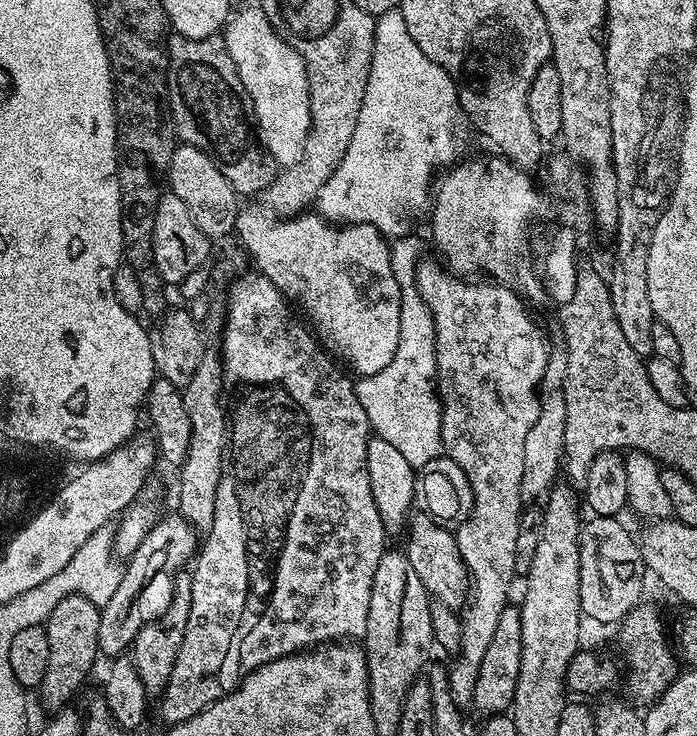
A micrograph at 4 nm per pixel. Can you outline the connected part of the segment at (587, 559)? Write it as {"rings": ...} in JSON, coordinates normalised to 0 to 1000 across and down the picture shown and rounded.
{"rings":[[[835,731],[831,735],[831,823],[834,836],[839,841],[849,841],[861,848],[878,848],[882,849],[895,841],[897,834],[900,834],[904,827],[910,826],[920,817],[921,799],[924,791],[921,788],[923,783],[927,783],[927,773],[924,761],[920,755],[917,738],[911,734],[844,734],[844,731]]]}

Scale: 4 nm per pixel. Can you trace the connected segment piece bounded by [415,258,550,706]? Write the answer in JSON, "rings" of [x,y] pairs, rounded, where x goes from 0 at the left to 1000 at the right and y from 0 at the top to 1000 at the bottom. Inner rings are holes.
{"rings":[[[604,352],[597,364],[600,398],[617,418],[626,454],[626,531],[631,541],[631,601],[636,613],[674,649],[677,696],[653,719],[654,740],[666,772],[674,784],[674,818],[667,819],[660,837],[661,880],[641,909],[646,943],[656,957],[677,955],[686,908],[703,878],[709,855],[720,829],[730,825],[729,798],[739,774],[739,738],[749,732],[746,723],[746,656],[749,655],[749,611],[755,611],[755,590],[772,573],[775,561],[775,520],[786,496],[789,471],[766,436],[752,420],[753,409],[730,387],[700,378],[661,378],[643,368],[630,352]]]}

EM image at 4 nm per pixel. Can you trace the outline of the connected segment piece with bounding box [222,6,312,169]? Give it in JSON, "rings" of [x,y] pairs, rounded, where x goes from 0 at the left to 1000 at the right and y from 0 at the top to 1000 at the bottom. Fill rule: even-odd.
{"rings":[[[372,8],[350,11],[334,20],[319,39],[324,68],[359,128],[367,156],[367,177],[374,196],[403,230],[422,226],[433,215],[442,178],[448,170],[442,132],[442,88],[382,24]]]}

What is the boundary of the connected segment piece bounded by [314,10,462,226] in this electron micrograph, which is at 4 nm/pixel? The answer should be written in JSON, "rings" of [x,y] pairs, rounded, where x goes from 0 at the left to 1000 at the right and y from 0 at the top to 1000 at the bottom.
{"rings":[[[572,14],[538,23],[538,29],[531,106],[519,149],[514,149],[514,171],[508,171],[508,188],[485,231],[468,242],[451,279],[478,306],[549,306],[555,293],[562,296],[574,283],[591,283],[601,274],[614,238],[630,223],[643,226],[656,216],[654,167],[663,163],[663,148],[650,99],[600,68]]]}

